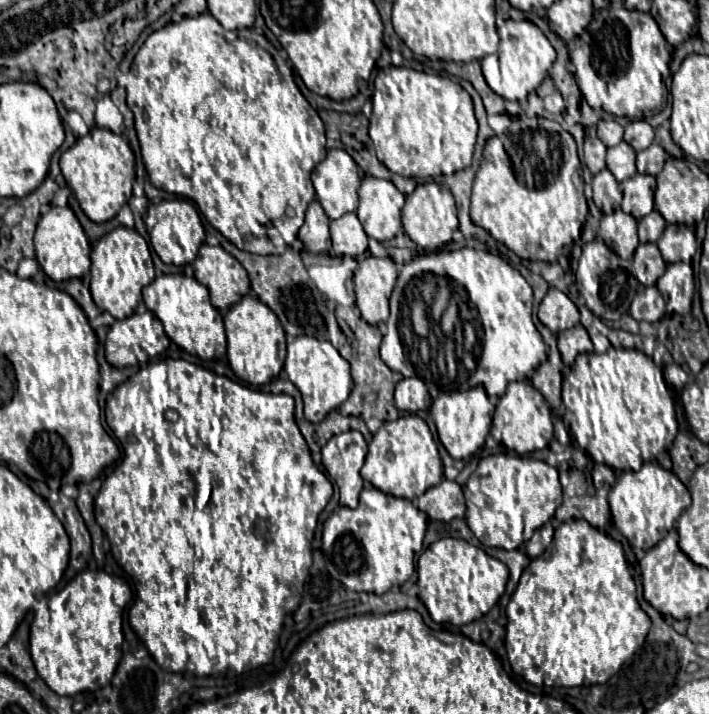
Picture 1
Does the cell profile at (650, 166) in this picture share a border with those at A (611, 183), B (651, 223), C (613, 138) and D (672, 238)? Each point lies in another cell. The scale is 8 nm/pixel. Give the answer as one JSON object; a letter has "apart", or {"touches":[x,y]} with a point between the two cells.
{"A":"apart","B":"apart","C":"apart","D":"apart"}

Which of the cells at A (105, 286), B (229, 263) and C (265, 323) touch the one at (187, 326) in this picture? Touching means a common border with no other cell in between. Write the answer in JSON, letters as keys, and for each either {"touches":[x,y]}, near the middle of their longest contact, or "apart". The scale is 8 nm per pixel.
{"A":{"touches":[145,286]},"B":{"touches":[208,293]},"C":{"touches":[225,335]}}

